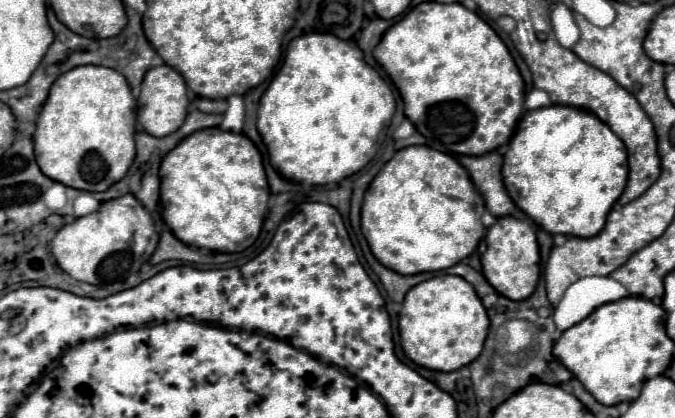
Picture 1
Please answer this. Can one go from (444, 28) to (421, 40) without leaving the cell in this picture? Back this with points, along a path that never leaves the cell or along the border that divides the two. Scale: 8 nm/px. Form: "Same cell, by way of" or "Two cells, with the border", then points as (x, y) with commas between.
Same cell, by way of (433, 35)

